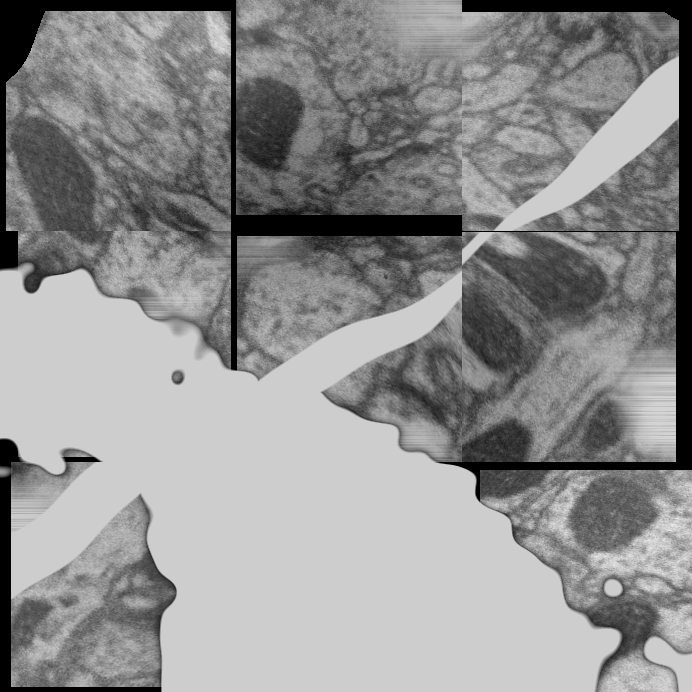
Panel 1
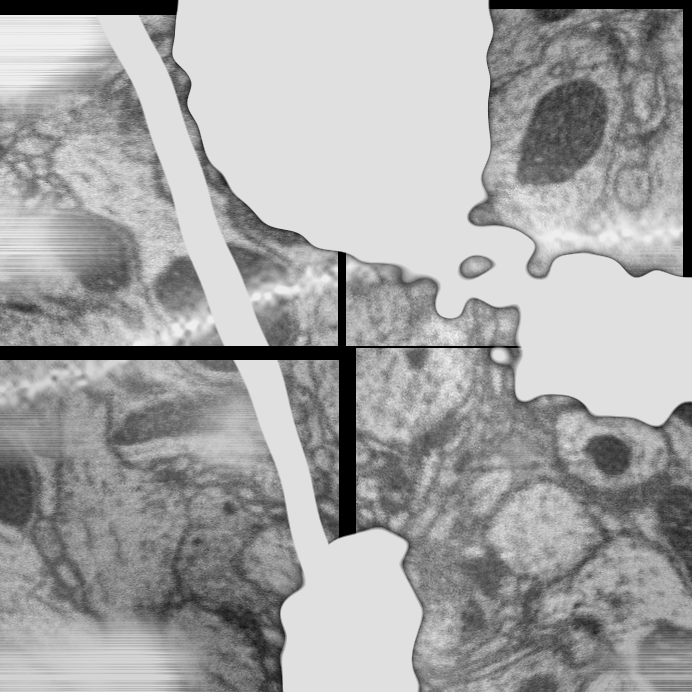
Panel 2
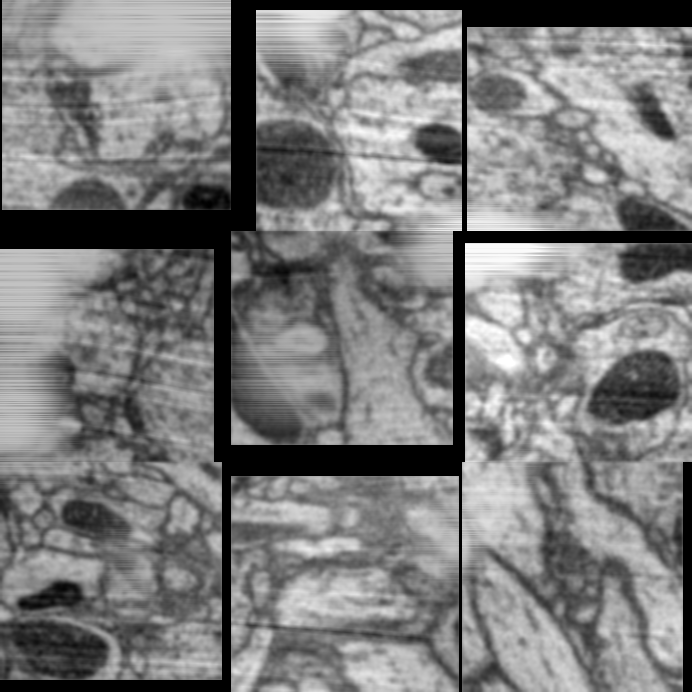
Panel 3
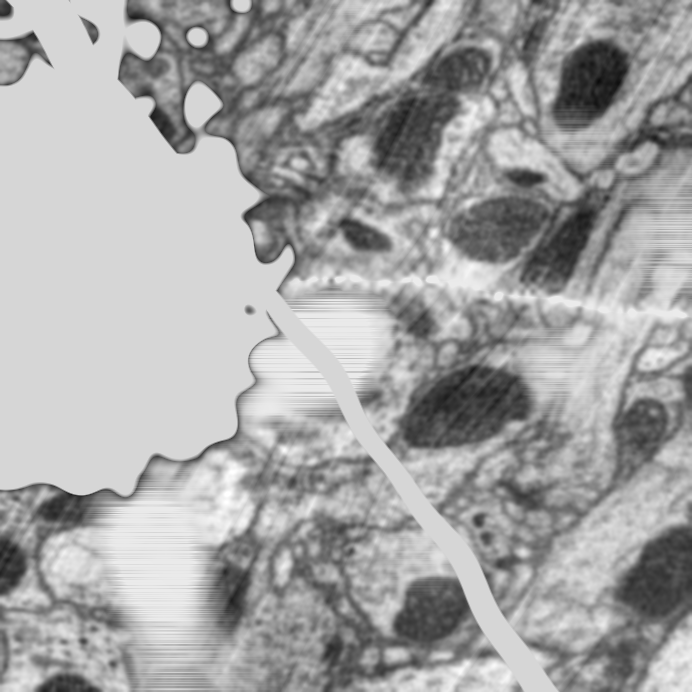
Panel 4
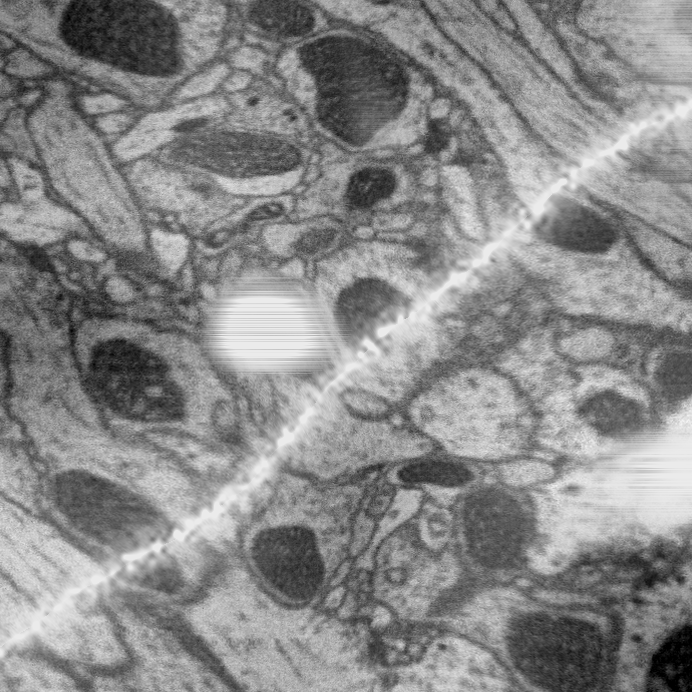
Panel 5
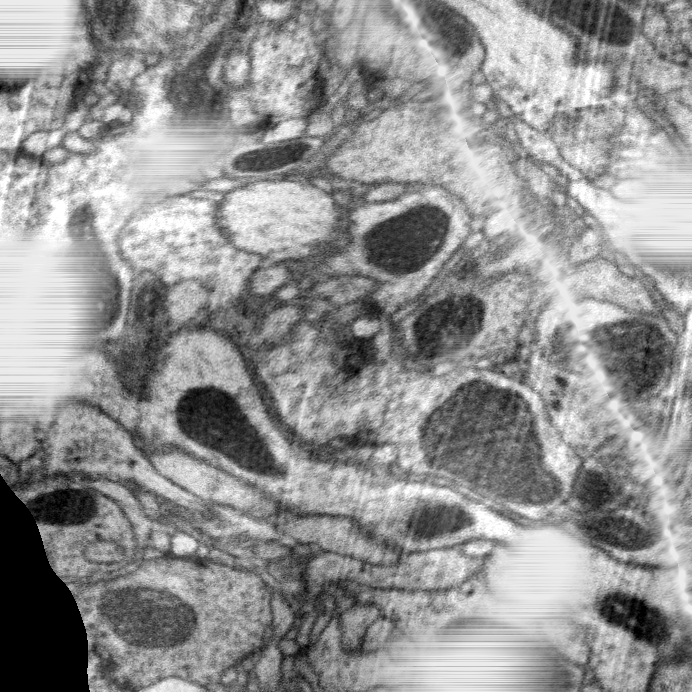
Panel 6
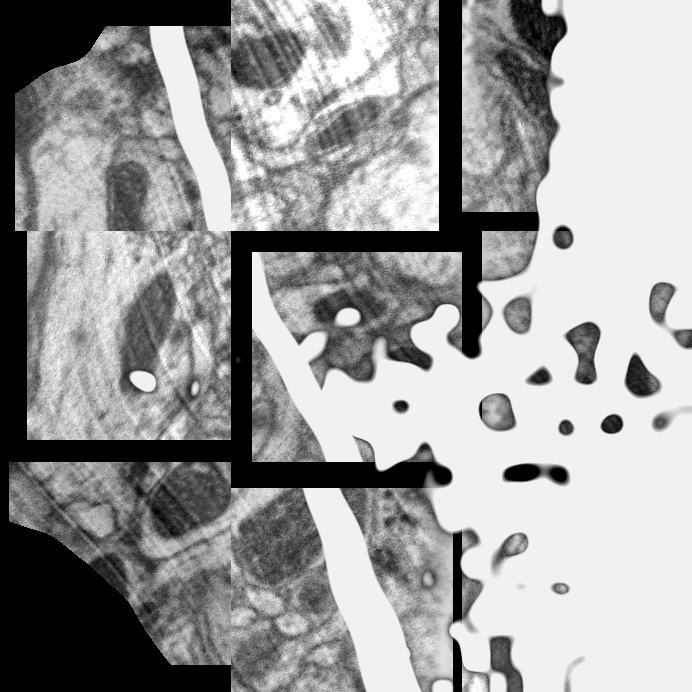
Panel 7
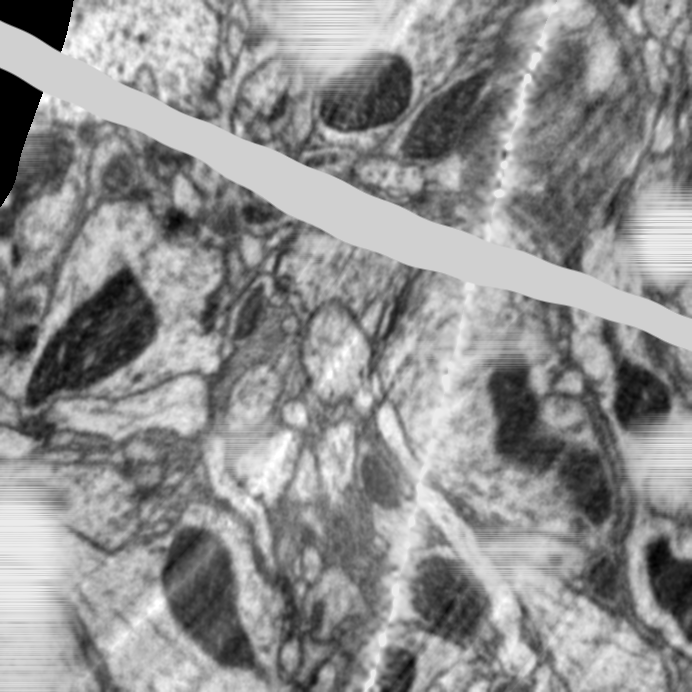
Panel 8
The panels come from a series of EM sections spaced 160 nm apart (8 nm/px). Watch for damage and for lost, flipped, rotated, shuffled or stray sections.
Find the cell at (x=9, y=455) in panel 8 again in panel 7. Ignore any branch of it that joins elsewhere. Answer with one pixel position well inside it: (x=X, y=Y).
(x=154, y=125)

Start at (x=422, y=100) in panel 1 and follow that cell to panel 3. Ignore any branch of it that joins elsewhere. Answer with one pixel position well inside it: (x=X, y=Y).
(x=502, y=304)

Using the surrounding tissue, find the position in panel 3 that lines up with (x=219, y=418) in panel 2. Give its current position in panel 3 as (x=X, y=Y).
(x=290, y=170)

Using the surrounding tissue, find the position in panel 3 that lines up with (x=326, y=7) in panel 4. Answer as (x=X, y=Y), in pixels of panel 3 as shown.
(x=207, y=482)

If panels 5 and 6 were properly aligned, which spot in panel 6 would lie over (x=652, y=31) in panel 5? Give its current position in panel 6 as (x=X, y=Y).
(x=207, y=605)

